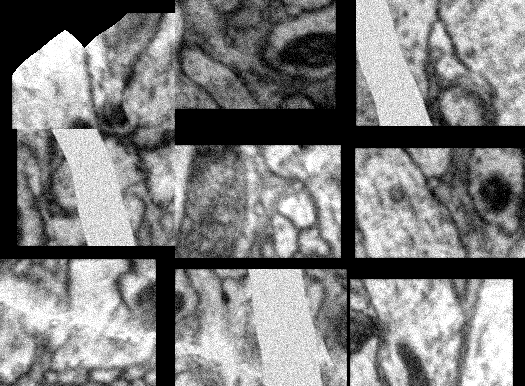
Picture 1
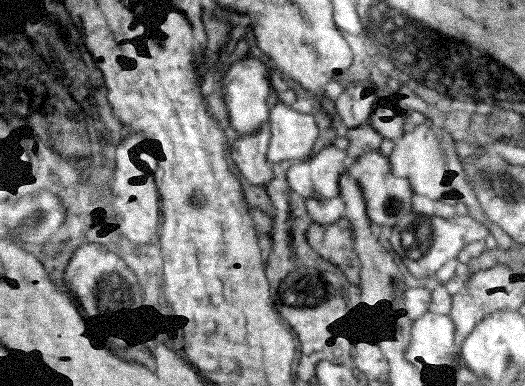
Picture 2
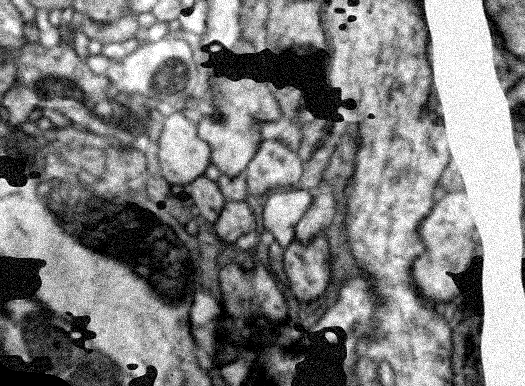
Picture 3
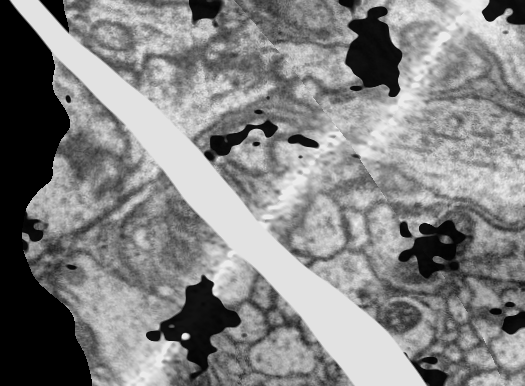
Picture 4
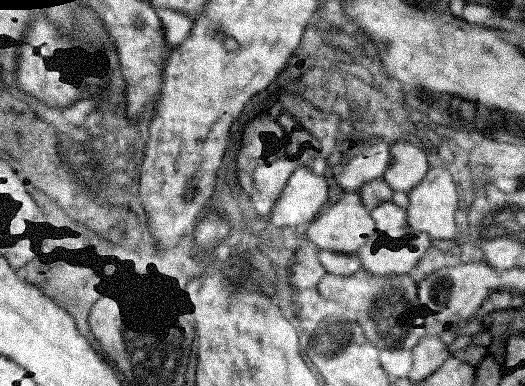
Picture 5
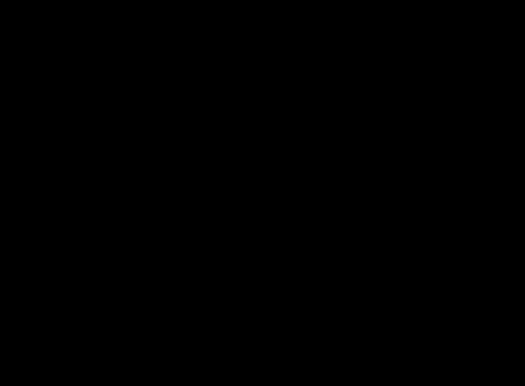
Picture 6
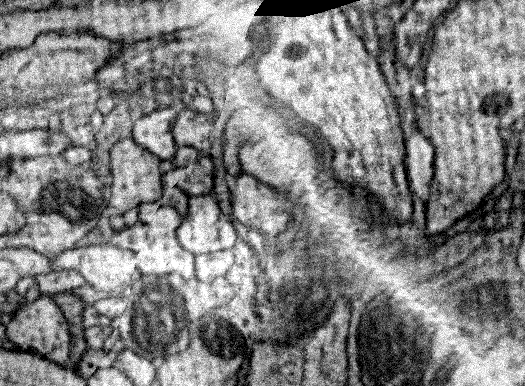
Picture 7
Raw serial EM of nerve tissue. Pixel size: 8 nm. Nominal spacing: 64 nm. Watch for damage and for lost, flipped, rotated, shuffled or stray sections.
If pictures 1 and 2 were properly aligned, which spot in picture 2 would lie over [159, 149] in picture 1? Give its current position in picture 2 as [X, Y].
[258, 141]

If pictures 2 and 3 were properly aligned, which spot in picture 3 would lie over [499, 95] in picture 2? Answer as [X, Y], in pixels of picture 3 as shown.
[74, 191]

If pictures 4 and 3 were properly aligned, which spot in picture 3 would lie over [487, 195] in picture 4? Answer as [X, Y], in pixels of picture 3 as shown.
[344, 45]

